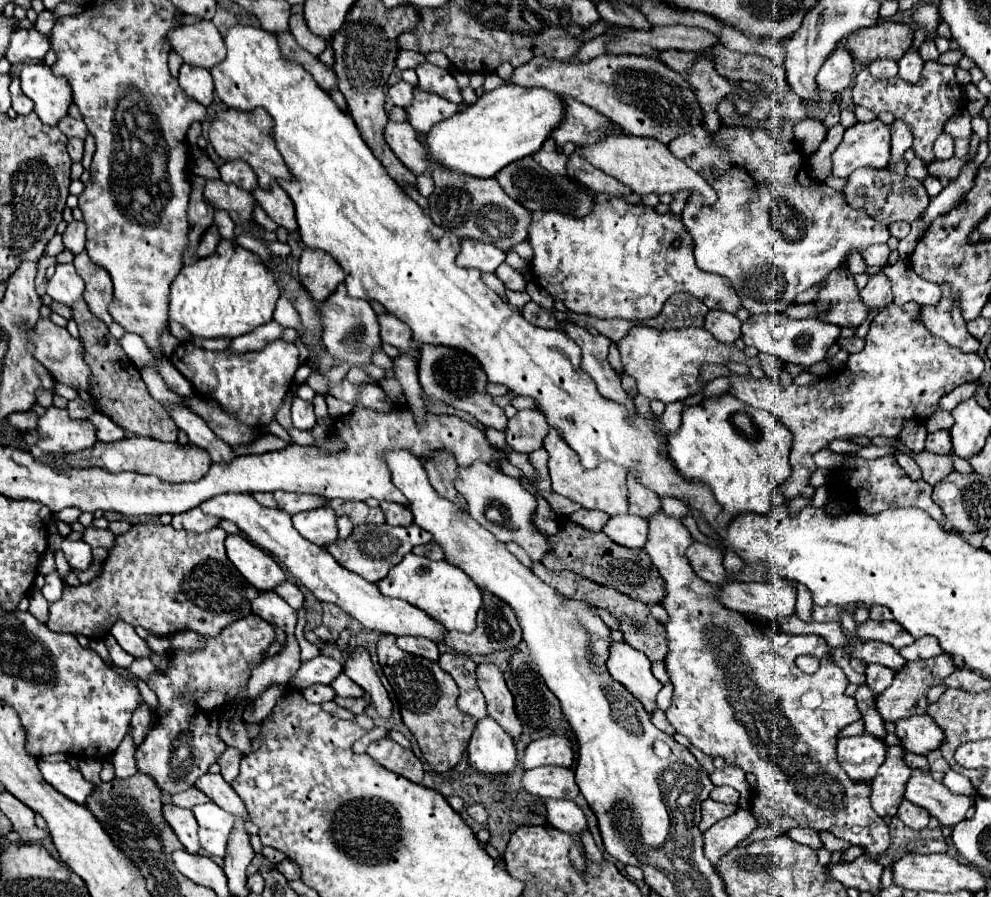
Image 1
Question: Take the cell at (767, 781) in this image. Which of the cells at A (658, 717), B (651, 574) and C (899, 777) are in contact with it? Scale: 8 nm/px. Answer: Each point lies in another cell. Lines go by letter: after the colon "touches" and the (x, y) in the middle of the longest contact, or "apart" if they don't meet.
A: touches (669, 722)
B: touches (658, 572)
C: touches (871, 803)

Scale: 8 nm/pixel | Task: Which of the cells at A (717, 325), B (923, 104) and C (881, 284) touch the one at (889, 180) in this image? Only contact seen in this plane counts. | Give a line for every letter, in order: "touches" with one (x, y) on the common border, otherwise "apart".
A: apart
B: apart
C: apart

